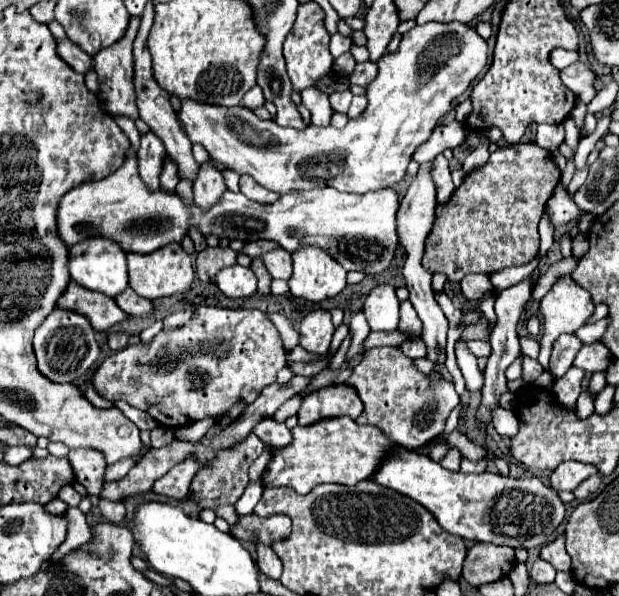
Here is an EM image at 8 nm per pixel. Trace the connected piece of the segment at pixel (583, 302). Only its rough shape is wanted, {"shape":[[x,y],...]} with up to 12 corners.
{"shape":[[560,276],[540,302],[544,332],[538,362],[560,334],[574,334],[594,312],[590,294]]}

